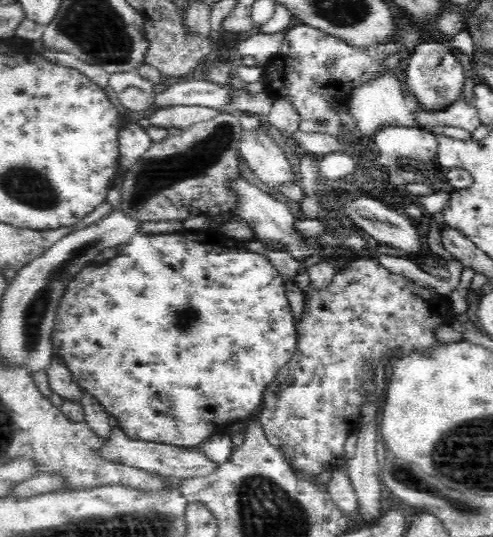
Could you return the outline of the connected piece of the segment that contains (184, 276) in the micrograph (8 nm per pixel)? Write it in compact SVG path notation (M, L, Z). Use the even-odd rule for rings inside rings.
M195 232L188 233L159 233L159 234L134 234L131 239L126 243L125 247L121 250L116 257L101 261L100 259L95 259L91 264L81 268L74 277L70 277L69 281L66 282L64 294L61 295L60 301L56 305L56 313L54 313L53 319L53 331L49 334L49 347L52 350L52 358L56 358L58 362L62 362L68 371L70 371L70 376L72 380L77 383L78 388L83 392L84 395L92 397L100 408L104 409L104 412L110 417L114 417L118 422L118 427L122 429L124 435L130 440L144 441L149 444L164 444L172 445L173 448L184 448L190 449L192 451L202 449L207 441L214 439L214 437L221 434L228 434L228 427L234 422L251 421L254 415L262 408L264 393L266 389L272 385L274 379L279 374L280 368L292 359L294 352L296 351L298 345L298 335L297 335L297 325L293 317L292 308L290 308L290 301L286 297L285 282L282 280L282 276L278 274L278 271L272 266L272 262L269 261L268 257L262 254L261 248L252 245L250 243L237 243L236 241L230 239L221 239L216 237L214 239L204 239L203 241L197 241L196 237L193 235Z

